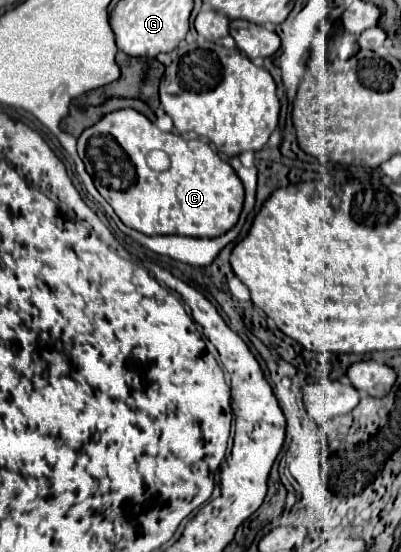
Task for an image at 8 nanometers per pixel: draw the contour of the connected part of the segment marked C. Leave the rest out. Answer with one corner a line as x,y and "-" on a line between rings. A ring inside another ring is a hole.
132,108
110,112
104,118
100,118
94,126
86,128
78,138
78,156
82,158
86,172
92,176
96,190
114,208
116,216
128,228
134,228
142,234
180,234
196,238
214,238
228,232
242,212
244,188
228,162
220,160
220,156
202,140
186,140
180,134
160,132
144,114
-
150,150
168,152
170,168
164,172
154,172
146,164
146,152

